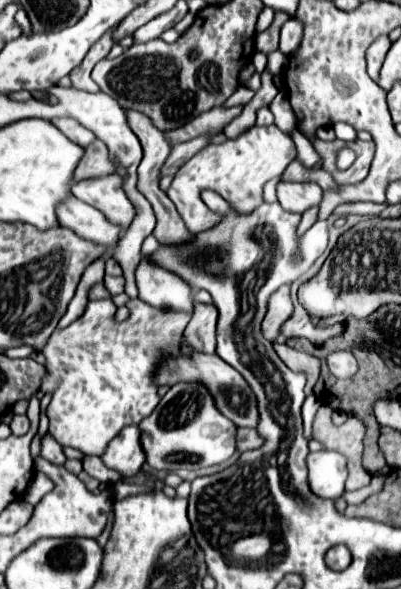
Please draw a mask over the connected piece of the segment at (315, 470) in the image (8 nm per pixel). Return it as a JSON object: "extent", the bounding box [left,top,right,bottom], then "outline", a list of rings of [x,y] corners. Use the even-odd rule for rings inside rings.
{"extent":[307,450,347,500],"outline":[[[319,450],[307,456],[309,486],[311,492],[327,500],[337,500],[343,494],[343,484],[347,480],[345,458],[339,452]]]}

